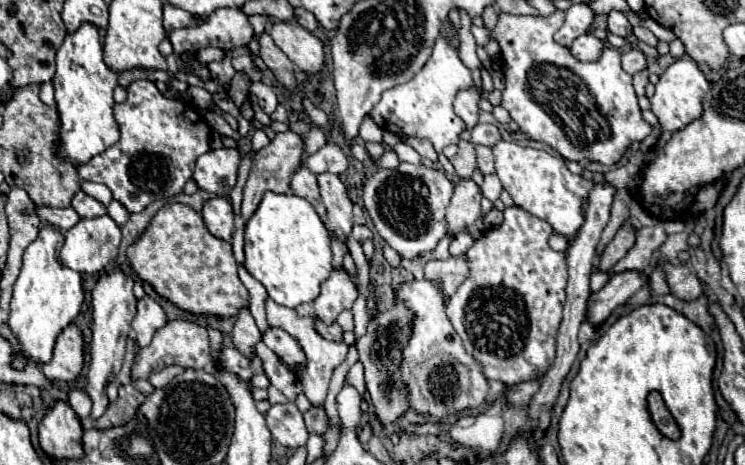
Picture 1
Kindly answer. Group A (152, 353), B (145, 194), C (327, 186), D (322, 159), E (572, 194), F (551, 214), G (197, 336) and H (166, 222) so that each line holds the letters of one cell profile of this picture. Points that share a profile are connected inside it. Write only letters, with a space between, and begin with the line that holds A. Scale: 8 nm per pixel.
A G
B
C
D
E F
H

